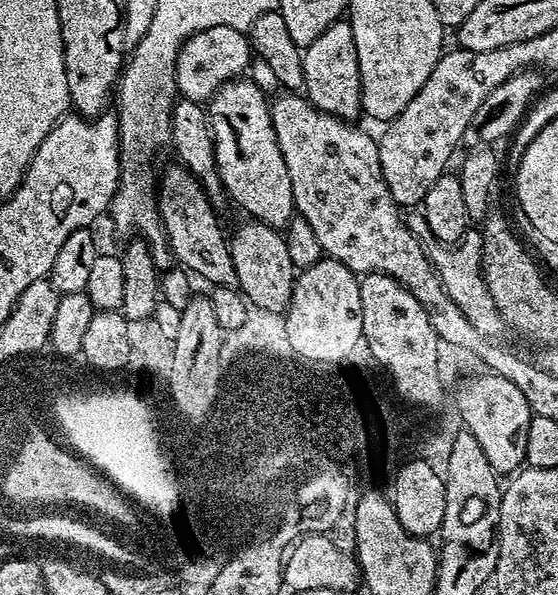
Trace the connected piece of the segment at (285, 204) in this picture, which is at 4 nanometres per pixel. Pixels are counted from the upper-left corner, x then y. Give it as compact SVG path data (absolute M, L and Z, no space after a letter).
M225 82L207 103L217 172L223 193L229 194L249 219L277 228L287 227L294 217L296 205L292 195L290 172L278 148L278 136L272 123L269 95L264 95L252 82Z

